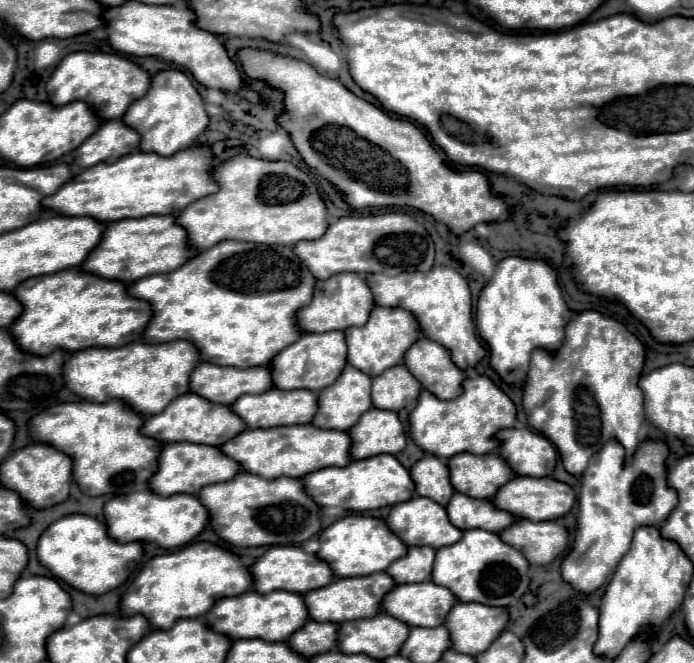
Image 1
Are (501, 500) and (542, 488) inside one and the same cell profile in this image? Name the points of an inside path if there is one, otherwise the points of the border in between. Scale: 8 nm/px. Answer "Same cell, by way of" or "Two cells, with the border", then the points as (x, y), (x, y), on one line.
Same cell, by way of (507, 492), (521, 485)

